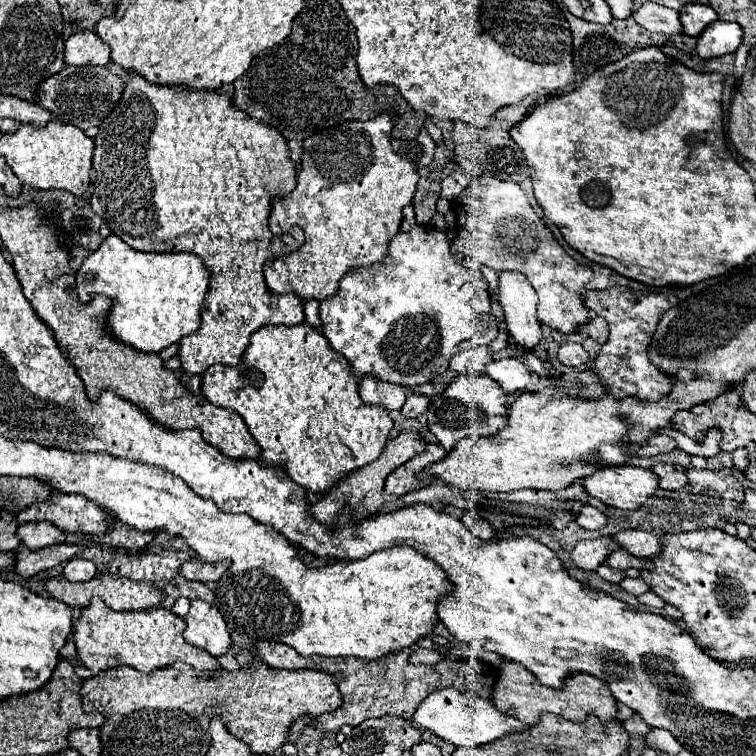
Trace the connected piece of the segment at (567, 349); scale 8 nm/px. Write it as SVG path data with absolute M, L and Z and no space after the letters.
M564 343L558 349L558 359L564 365L572 365L572 367L580 367L582 365L582 345L580 343Z

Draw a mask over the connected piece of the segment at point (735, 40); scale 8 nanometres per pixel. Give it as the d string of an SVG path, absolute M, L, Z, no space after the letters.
M716 21L698 35L698 55L702 59L720 57L726 53L734 53L742 43L742 27L730 21Z

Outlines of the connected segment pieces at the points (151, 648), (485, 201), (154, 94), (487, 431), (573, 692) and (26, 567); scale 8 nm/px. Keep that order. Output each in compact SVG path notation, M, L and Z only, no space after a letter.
M92 599L90 605L82 609L82 615L74 621L72 635L80 663L86 665L92 675L116 665L130 665L142 673L148 673L152 669L168 667L174 661L184 661L194 669L220 669L218 659L184 641L182 631L184 619L174 615L170 609L154 607L142 611L114 611L102 599Z
M486 173L474 179L470 187L452 201L452 209L456 213L458 229L452 253L476 257L494 271L510 269L524 273L538 293L538 319L548 327L572 333L580 323L590 321L582 291L594 277L594 271L588 265L574 261L546 223L536 219L536 213L518 183L498 181Z
M126 71L126 85L124 85L122 97L116 103L116 107L112 109L112 113L102 121L94 143L96 143L96 149L94 149L92 165L96 171L96 179L94 179L94 193L90 197L92 211L96 215L100 215L104 219L104 223L112 229L112 233L118 235L122 241L126 241L132 249L158 251L158 253L188 251L188 253L200 255L212 273L208 297L204 301L204 315L202 315L200 329L180 341L178 357L180 357L182 369L186 373L204 373L210 365L216 365L216 363L234 365L236 361L240 361L240 355L248 347L252 333L256 329L260 329L262 325L300 325L300 323L304 323L304 305L300 303L300 297L296 293L282 293L282 295L272 293L264 281L264 275L262 275L262 265L266 259L290 253L304 243L304 233L300 227L292 227L290 231L286 231L282 235L274 235L268 227L272 197L290 193L292 187L296 185L296 163L290 157L292 151L290 151L284 135L276 127L266 125L262 121L256 121L246 111L238 109L234 105L234 97L228 93L220 93L220 91L212 91L212 89L198 91L198 89L184 87L184 85L154 85L154 83L146 81L142 75L138 75L136 71Z
M460 375L448 389L432 399L430 409L426 411L426 425L436 435L438 443L452 451L456 441L462 437L492 437L508 427L508 393L498 385L498 381L488 375Z
M514 661L500 663L500 679L492 687L492 703L502 713L520 719L526 725L536 723L540 713L544 711L560 715L568 721L584 721L590 713L600 717L600 721L610 721L616 717L616 699L608 691L608 685L604 681L588 673L574 673L564 679L562 689L552 689L552 687L540 685L540 681L526 667Z
M60 543L60 545L52 545L44 549L34 549L34 551L26 547L18 547L16 549L16 571L28 579L44 569L50 569L62 561L72 559L84 549L86 545L80 545L80 543Z

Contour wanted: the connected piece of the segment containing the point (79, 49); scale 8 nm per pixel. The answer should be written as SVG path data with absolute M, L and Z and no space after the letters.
M78 31L66 41L64 59L68 65L106 65L110 61L110 47L94 31Z

